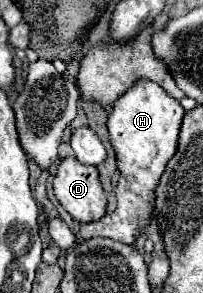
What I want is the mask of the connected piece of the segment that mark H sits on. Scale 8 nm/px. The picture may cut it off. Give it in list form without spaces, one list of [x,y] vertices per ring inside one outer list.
[[[138,80],[124,96],[120,96],[112,104],[108,116],[108,140],[116,152],[116,164],[120,170],[120,180],[114,190],[118,206],[112,214],[106,214],[102,220],[82,224],[80,236],[84,240],[102,236],[134,246],[144,228],[150,226],[154,214],[154,188],[158,186],[158,180],[166,170],[166,164],[178,148],[182,118],[184,108],[180,106],[180,102],[168,96],[156,82],[150,80]]]

